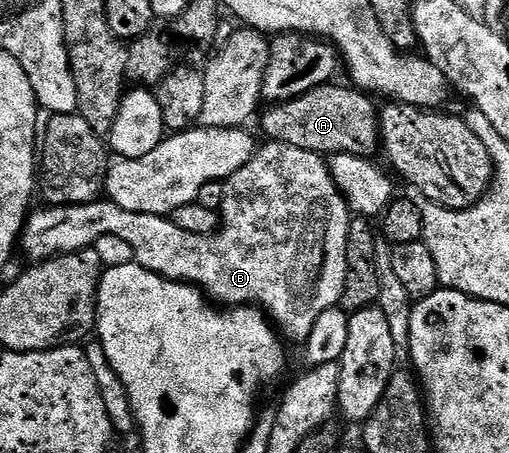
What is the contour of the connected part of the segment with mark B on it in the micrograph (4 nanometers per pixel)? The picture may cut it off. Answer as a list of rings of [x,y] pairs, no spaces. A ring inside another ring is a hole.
[[[275,142],[265,145],[265,148],[264,145],[257,147],[242,170],[223,181],[224,197],[218,209],[219,227],[209,236],[195,236],[176,228],[163,216],[122,210],[106,198],[97,198],[90,204],[58,204],[41,207],[41,212],[33,211],[25,219],[18,236],[19,251],[21,248],[32,262],[53,260],[55,256],[91,249],[98,236],[113,236],[126,242],[135,263],[155,276],[191,284],[199,288],[209,301],[220,306],[255,306],[267,313],[271,323],[289,341],[307,341],[320,315],[340,303],[348,269],[346,238],[350,213],[348,204],[336,191],[321,153]]]

